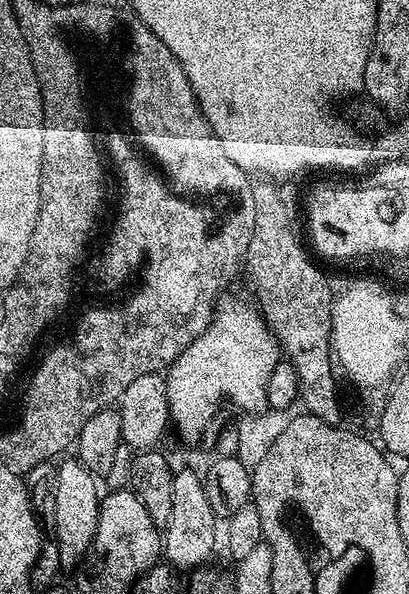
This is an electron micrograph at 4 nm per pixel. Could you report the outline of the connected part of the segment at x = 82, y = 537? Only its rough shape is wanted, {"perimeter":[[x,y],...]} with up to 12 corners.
{"perimeter":[[79,458],[57,466],[56,551],[85,562],[102,491]]}

